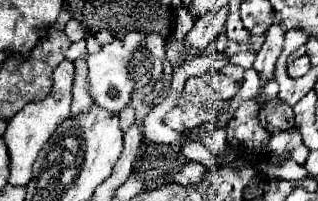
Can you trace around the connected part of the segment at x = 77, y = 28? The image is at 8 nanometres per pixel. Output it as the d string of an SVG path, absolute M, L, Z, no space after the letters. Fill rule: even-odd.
M70 19L70 21L66 23L64 33L70 37L70 41L80 41L80 39L84 39L84 37L86 37L86 27L84 27L80 21Z

